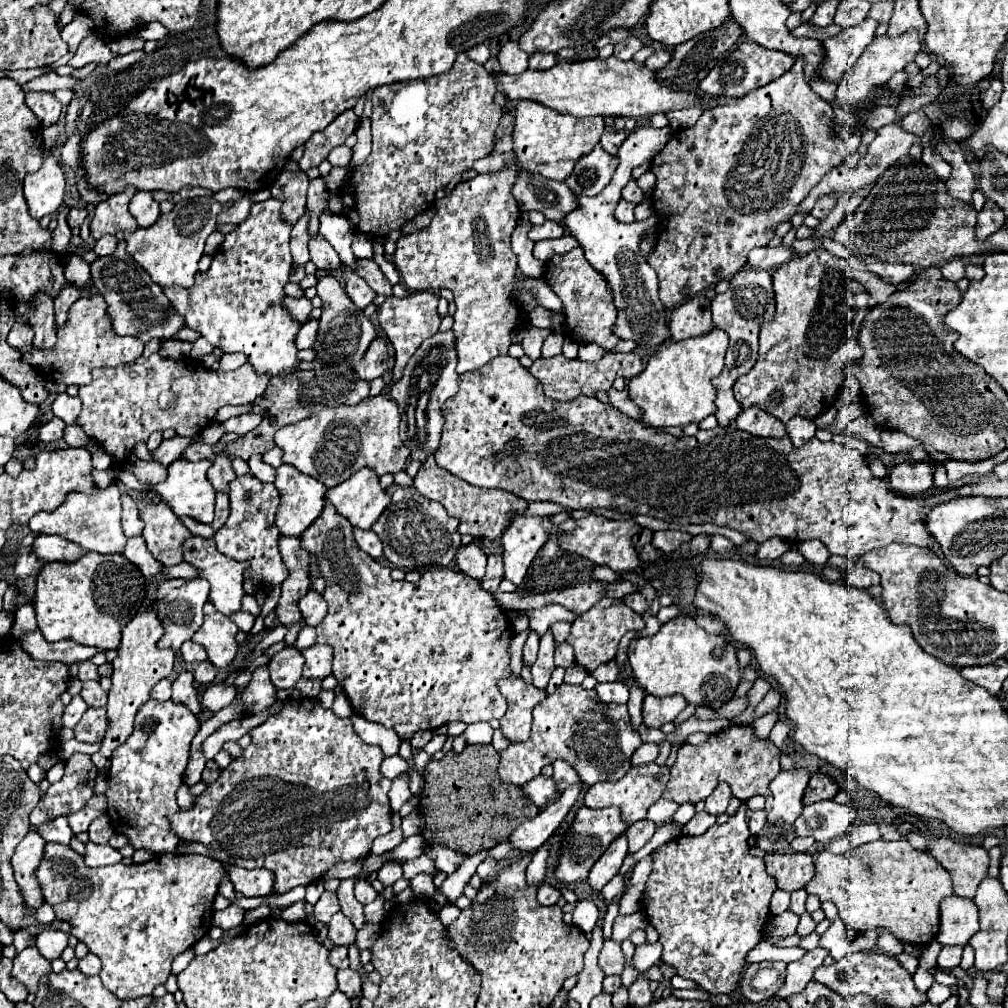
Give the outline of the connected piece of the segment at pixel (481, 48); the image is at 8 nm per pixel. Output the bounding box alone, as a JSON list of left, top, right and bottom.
[467,43,491,65]

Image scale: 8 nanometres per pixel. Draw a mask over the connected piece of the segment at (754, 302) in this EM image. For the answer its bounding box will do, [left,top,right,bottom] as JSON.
[711,269,775,427]

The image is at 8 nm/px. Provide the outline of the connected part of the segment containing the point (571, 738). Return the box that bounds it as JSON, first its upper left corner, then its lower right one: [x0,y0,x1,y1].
[499,683,641,785]

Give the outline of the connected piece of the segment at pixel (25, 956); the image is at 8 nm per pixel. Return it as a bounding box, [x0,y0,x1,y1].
[11,947,51,993]

